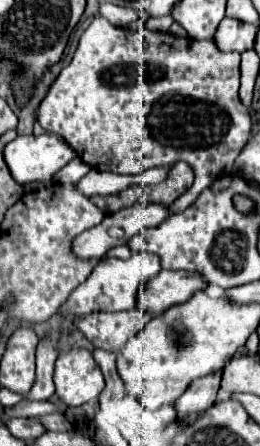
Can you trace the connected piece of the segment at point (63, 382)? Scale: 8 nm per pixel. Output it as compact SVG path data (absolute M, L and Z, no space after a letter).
M72 347L56 359L54 385L60 403L66 407L78 407L102 393L104 377L102 371L98 371L98 365L94 365L90 351Z

